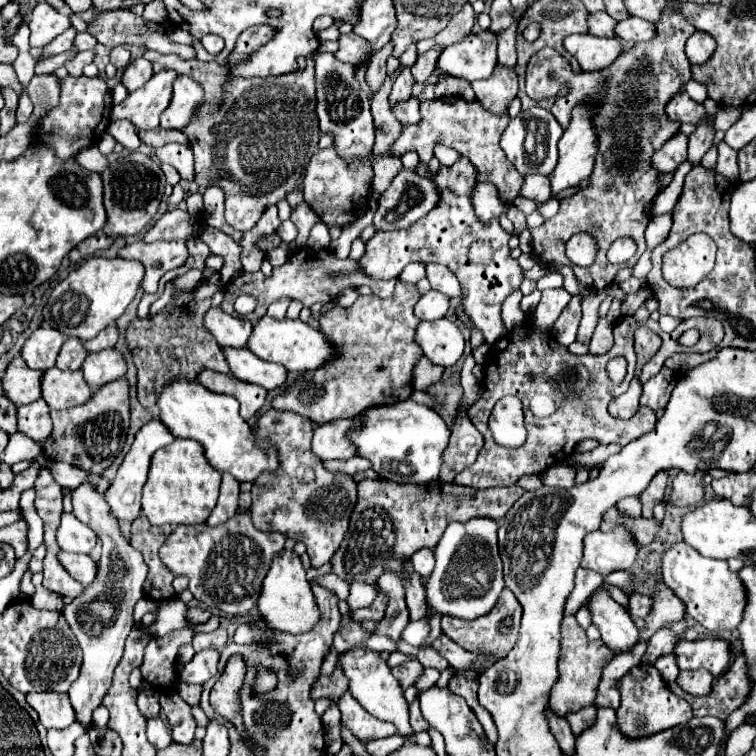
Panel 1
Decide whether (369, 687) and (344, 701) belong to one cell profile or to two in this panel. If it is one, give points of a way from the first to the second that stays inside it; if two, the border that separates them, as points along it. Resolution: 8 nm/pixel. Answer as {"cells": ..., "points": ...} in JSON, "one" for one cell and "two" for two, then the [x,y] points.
{"cells":"two","points":[[348,692],[352,694],[352,697],[368,713],[382,721],[393,723],[393,726],[396,726],[397,732]]}

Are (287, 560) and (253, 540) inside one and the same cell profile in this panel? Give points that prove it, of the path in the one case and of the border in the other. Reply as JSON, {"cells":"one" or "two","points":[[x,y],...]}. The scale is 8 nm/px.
{"cells":"two","points":[[257,606],[264,577],[268,574],[271,562],[284,548]]}

